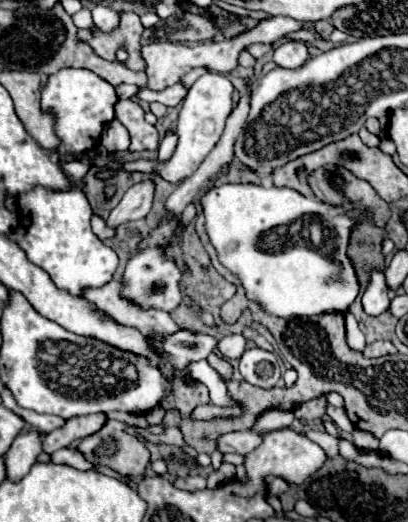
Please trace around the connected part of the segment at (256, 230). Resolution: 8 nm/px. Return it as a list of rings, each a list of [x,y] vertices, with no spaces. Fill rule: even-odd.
[[[257,184],[211,186],[209,190],[205,190],[201,194],[199,206],[205,214],[205,232],[209,236],[211,246],[215,248],[217,260],[233,276],[239,278],[247,300],[257,302],[265,314],[271,314],[271,316],[277,316],[277,318],[305,318],[305,316],[317,316],[317,314],[325,314],[325,312],[329,312],[329,314],[331,312],[347,312],[349,306],[355,302],[361,286],[359,286],[355,268],[353,268],[353,264],[347,256],[349,234],[351,234],[353,226],[357,224],[357,218],[349,216],[349,212],[347,212],[347,210],[353,210],[353,208],[345,208],[345,204],[343,204],[343,206],[337,206],[337,210],[333,212],[331,204],[321,202],[315,196],[303,196],[297,190],[287,188],[287,186],[265,188],[265,186],[257,186]],[[313,210],[323,220],[325,228],[335,230],[335,252],[333,254],[321,254],[305,242],[291,242],[287,246],[279,246],[279,252],[263,250],[259,246],[259,242],[265,234],[269,234],[271,230],[275,230],[279,226],[289,226],[295,220],[299,220],[301,216],[313,214]]]

